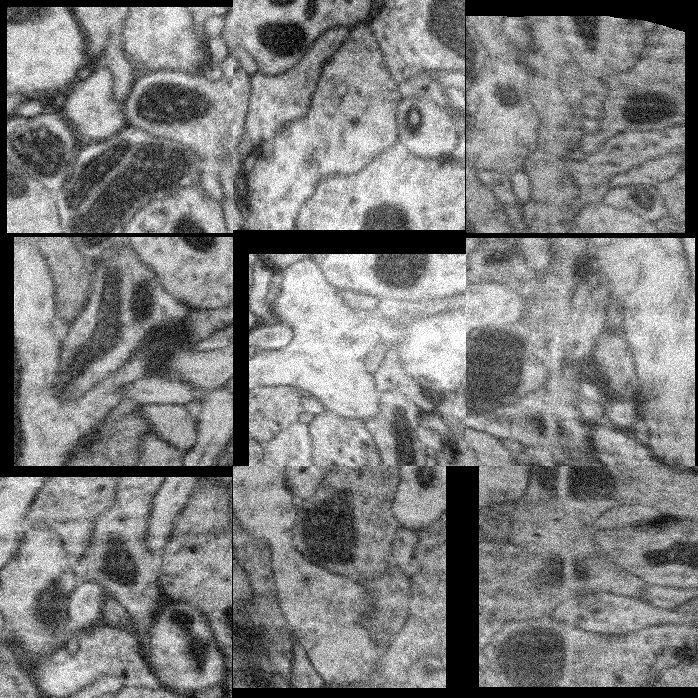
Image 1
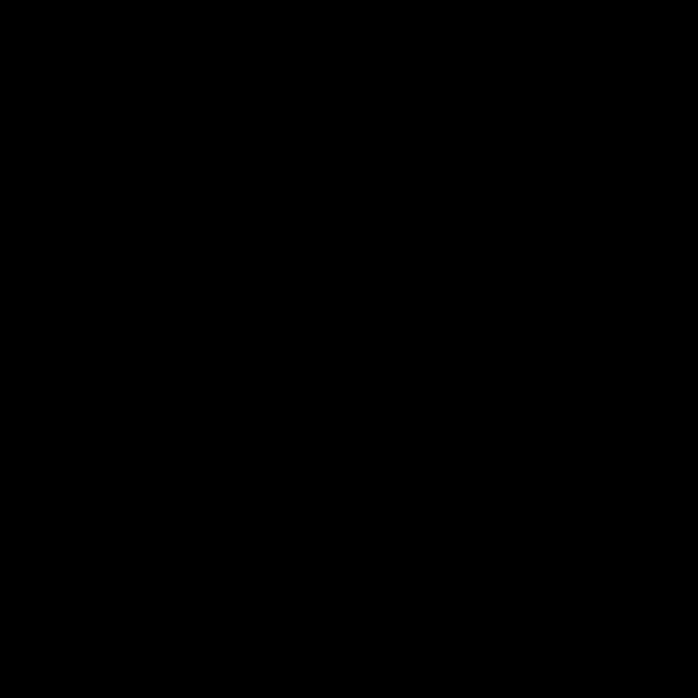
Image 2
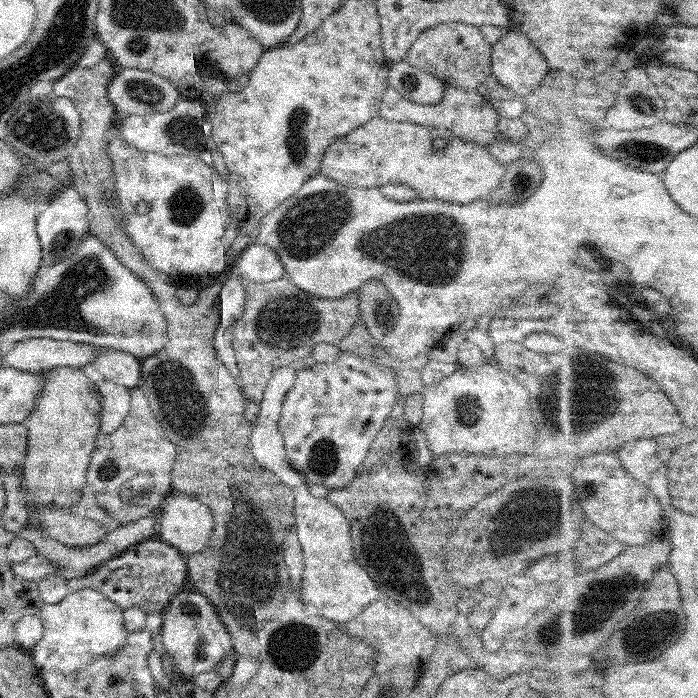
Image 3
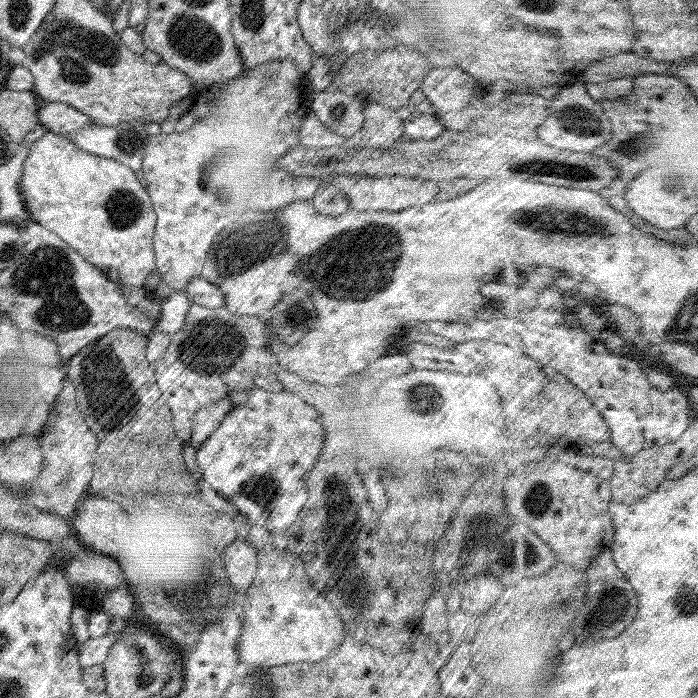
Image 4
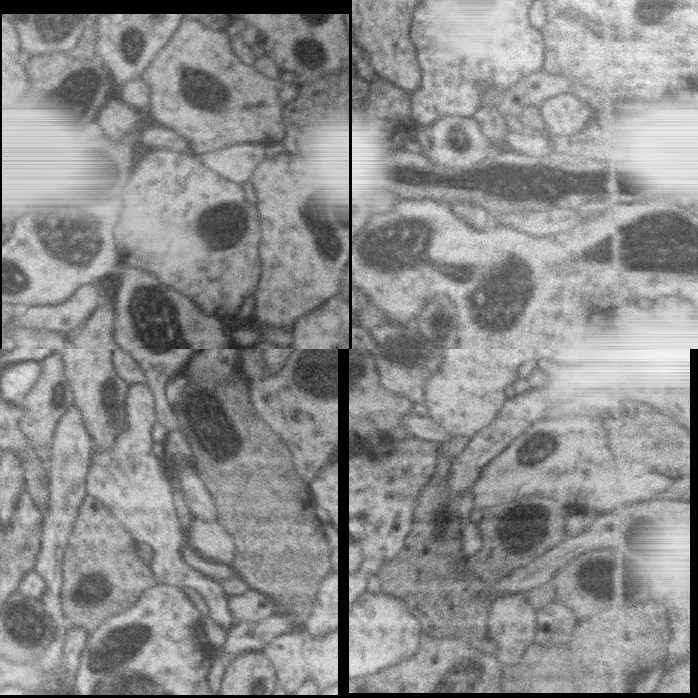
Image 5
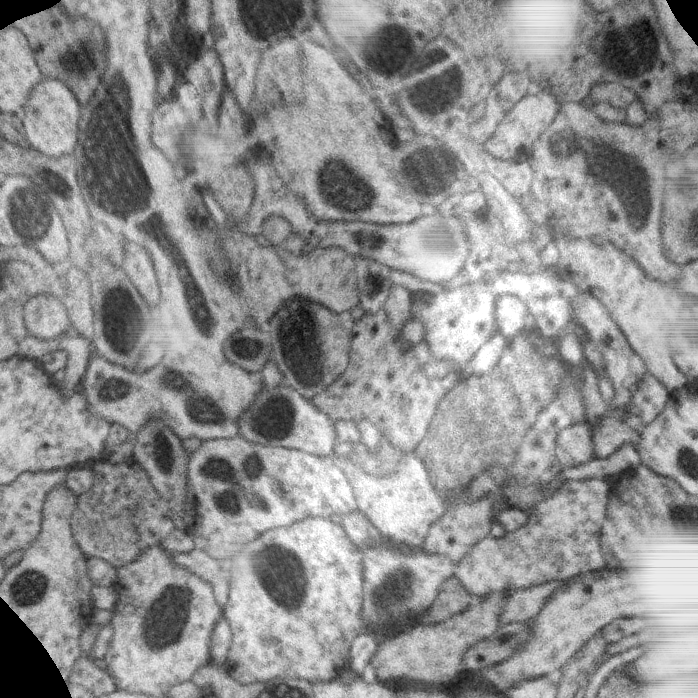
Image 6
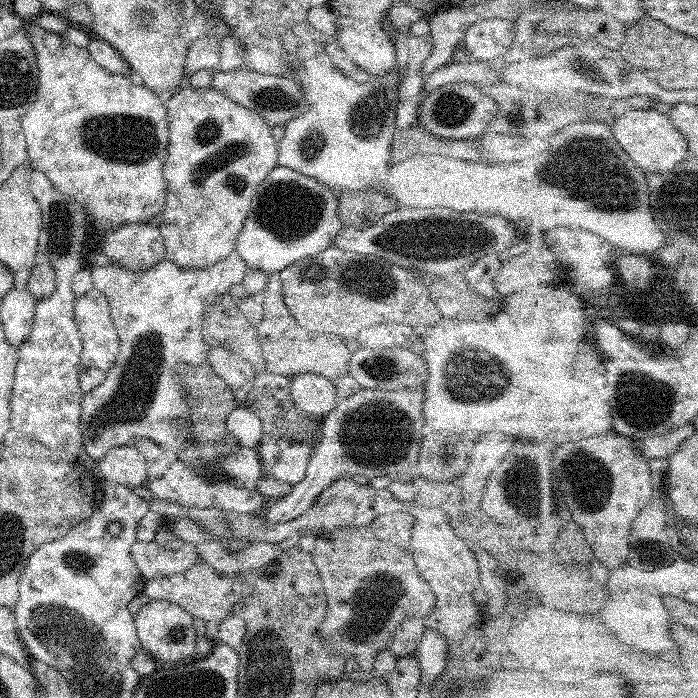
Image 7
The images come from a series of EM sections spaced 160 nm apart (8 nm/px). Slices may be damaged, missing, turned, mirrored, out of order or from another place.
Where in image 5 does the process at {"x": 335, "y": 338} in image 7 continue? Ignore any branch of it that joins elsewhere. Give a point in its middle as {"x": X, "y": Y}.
{"x": 326, "y": 397}

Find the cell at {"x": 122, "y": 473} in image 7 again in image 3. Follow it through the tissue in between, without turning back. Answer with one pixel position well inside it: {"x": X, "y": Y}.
{"x": 187, "y": 524}

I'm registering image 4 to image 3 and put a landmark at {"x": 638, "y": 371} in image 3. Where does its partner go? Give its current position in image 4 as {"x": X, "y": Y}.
{"x": 586, "y": 378}

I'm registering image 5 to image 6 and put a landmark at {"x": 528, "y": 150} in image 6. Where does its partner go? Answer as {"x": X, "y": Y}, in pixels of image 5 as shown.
{"x": 481, "y": 630}

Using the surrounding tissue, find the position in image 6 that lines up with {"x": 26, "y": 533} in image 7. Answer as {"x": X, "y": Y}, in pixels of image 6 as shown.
{"x": 687, "y": 507}

